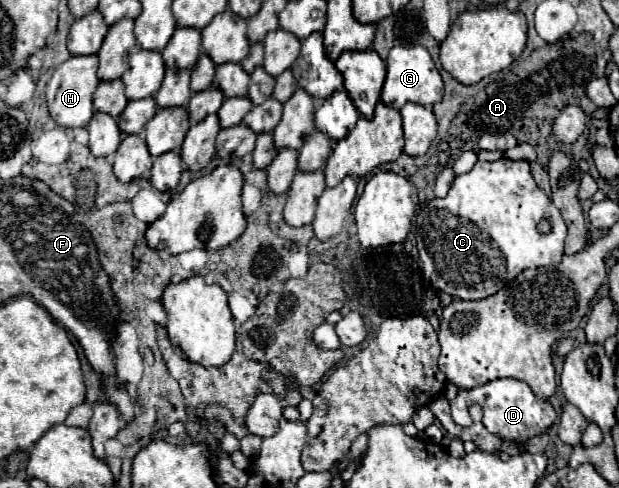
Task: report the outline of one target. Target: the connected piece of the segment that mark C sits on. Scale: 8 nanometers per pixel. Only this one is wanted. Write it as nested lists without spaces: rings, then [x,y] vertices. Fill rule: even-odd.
[[[501,158],[497,162],[475,162],[471,172],[459,174],[445,198],[431,200],[415,218],[415,238],[419,256],[423,262],[423,274],[429,278],[431,286],[439,292],[447,292],[459,300],[481,300],[499,292],[507,282],[511,282],[525,268],[557,266],[563,258],[563,244],[567,238],[567,228],[561,212],[549,202],[545,192],[535,184],[529,162],[515,162]],[[541,218],[551,220],[551,232],[539,234],[537,222]]]

